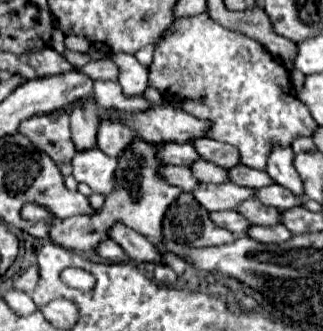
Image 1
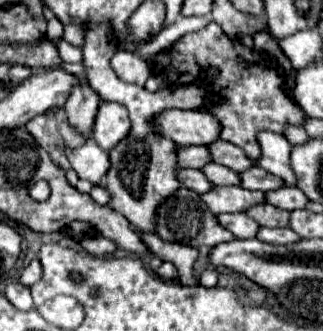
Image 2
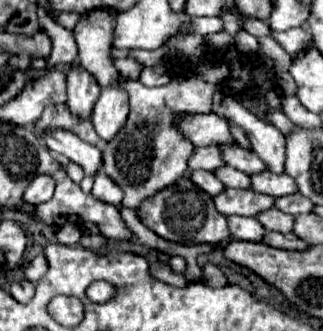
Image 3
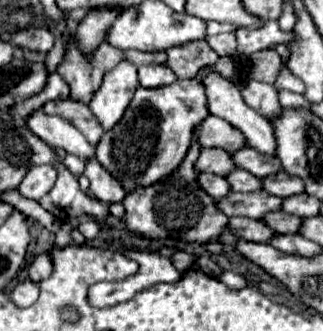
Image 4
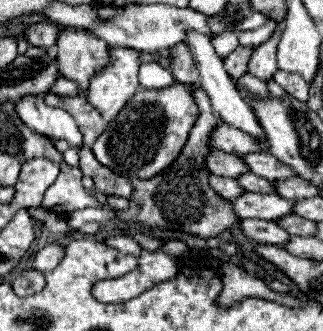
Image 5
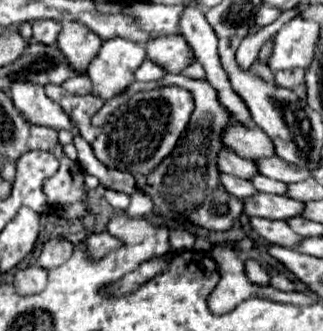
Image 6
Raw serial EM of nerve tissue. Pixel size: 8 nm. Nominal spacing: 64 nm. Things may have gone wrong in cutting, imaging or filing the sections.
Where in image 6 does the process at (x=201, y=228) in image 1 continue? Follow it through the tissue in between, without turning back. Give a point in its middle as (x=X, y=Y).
(x=185, y=185)

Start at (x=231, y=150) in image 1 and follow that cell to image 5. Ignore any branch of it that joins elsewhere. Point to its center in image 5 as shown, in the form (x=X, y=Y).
(x=265, y=165)

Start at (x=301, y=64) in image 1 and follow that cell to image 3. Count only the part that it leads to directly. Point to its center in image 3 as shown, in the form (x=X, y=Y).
(x=294, y=42)

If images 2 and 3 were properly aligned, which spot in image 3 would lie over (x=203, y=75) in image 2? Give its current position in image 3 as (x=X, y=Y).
(x=202, y=75)

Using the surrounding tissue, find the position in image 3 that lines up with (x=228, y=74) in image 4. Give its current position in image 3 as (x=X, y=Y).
(x=227, y=73)

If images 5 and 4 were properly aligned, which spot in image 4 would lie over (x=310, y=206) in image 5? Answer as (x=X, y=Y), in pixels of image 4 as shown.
(x=308, y=206)

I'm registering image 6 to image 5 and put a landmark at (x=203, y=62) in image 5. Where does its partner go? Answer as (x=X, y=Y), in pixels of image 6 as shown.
(x=207, y=59)

